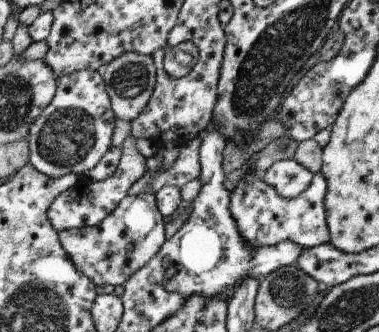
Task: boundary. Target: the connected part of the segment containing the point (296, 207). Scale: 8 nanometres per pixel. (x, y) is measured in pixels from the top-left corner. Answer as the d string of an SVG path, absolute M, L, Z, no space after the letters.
M319 173L312 176L308 188L300 195L285 199L271 185L263 181L248 182L241 179L231 194L231 213L237 220L246 243L251 247L270 246L282 241L293 242L301 249L309 249L329 243L328 229L324 220L324 195L326 183Z

